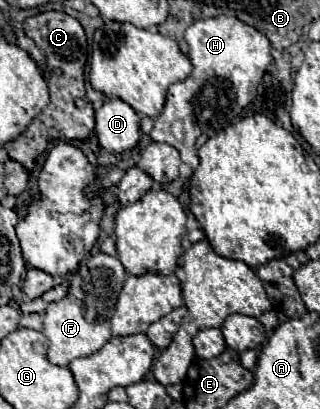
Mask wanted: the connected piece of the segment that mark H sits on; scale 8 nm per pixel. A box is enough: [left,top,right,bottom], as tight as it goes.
[149,16,271,168]

